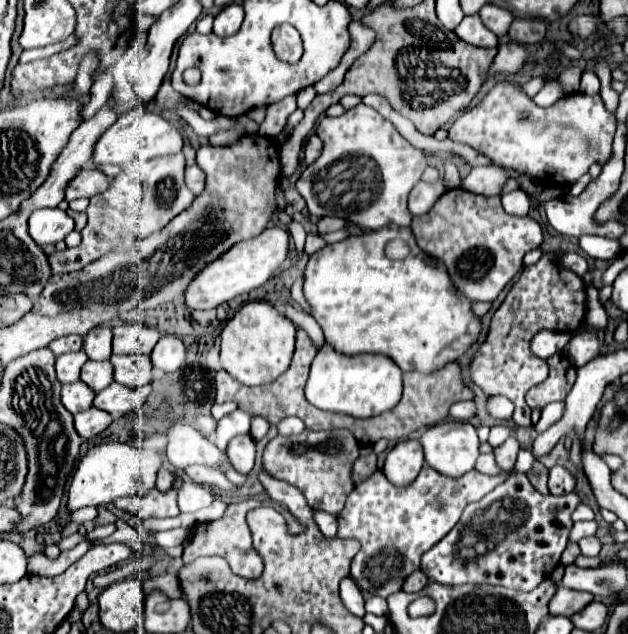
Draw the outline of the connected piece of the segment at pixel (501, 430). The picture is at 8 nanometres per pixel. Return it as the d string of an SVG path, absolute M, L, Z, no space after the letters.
M498 424L498 426L494 426L492 430L490 430L490 438L488 438L488 444L492 446L492 448L498 448L506 438L510 438L512 434L514 434L514 430L516 428L512 428L512 426L506 426L506 424Z

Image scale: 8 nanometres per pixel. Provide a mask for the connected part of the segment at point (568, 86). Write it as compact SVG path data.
M570 66L570 68L566 68L564 72L558 74L558 80L562 80L562 84L564 84L564 92L566 92L566 94L578 92L582 72L584 72L584 70L578 68L578 66Z

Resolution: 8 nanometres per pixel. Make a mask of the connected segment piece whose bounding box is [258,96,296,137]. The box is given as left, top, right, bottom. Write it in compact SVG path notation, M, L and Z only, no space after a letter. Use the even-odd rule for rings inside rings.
M288 96L276 104L270 104L266 108L266 116L259 127L260 135L270 137L276 136L282 132L282 128L286 126L288 116L296 110L296 96Z

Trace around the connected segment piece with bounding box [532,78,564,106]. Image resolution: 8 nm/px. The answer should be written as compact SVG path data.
M552 78L532 100L538 104L538 106L552 106L558 98L562 98L564 96L564 92L562 92L562 84L556 80L556 78Z

